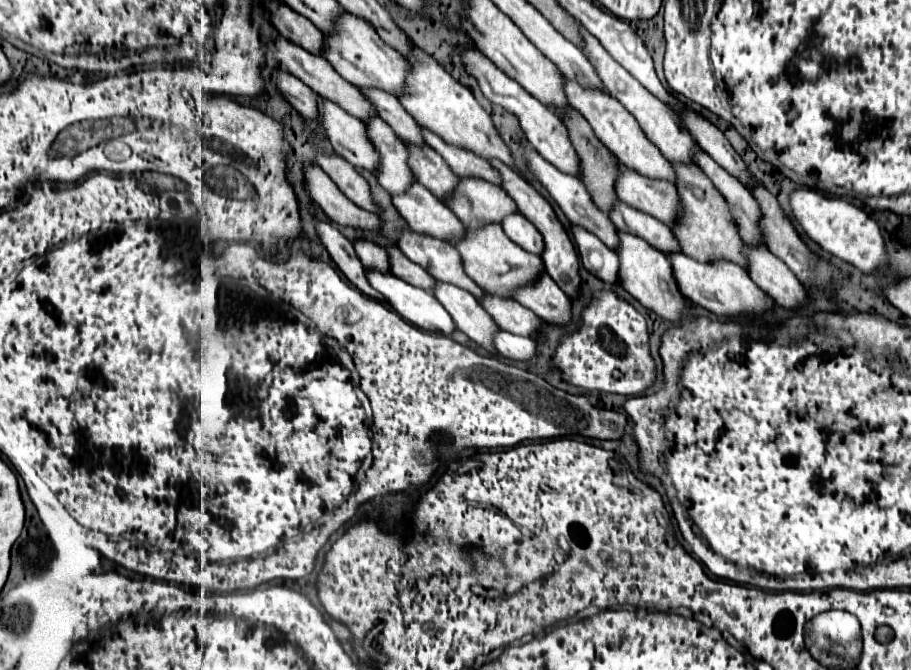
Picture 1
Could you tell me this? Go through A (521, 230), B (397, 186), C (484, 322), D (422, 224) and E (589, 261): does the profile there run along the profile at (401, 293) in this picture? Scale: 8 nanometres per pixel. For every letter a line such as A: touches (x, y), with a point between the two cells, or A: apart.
A: apart
B: apart
C: touches (445, 310)
D: apart
E: apart

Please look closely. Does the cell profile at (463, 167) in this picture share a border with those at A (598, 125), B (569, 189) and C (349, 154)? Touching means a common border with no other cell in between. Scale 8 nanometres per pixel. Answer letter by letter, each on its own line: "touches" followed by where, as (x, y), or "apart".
A: apart
B: apart
C: apart

